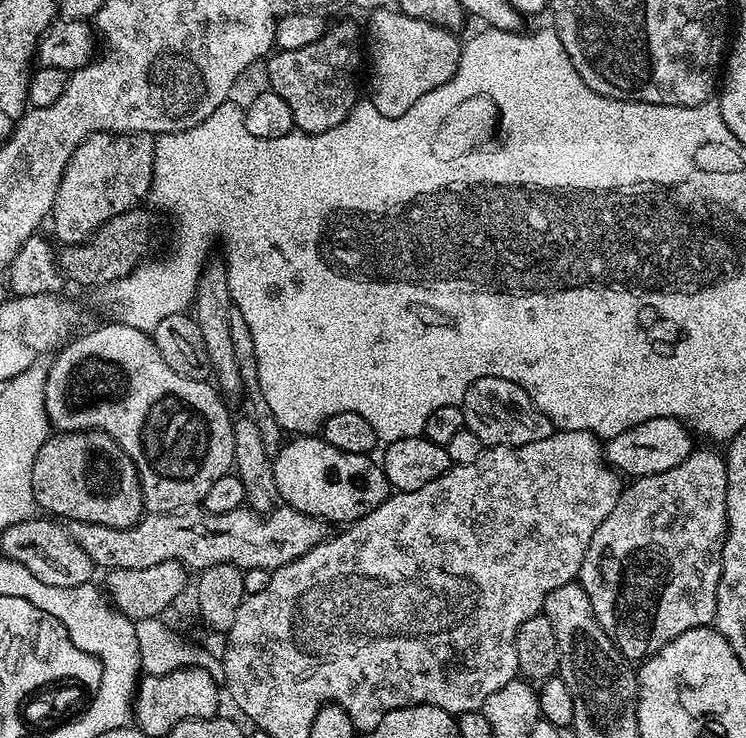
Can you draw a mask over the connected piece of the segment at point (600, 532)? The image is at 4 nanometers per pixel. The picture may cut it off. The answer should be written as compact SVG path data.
M693 450L674 470L662 470L662 474L650 474L638 476L631 481L632 484L621 491L618 502L610 514L594 530L594 538L590 538L590 546L582 558L578 583L582 590L586 590L586 598L590 598L590 606L594 606L594 614L602 626L604 633L609 636L616 645L621 656L629 662L643 662L649 656L653 656L666 642L678 638L678 634L686 634L686 630L695 628L707 628L716 619L716 595L718 594L718 582L720 581L720 567L722 566L722 550L724 549L724 537L728 534L728 511L726 510L726 490L728 489L728 466L723 455L716 452L700 452Z

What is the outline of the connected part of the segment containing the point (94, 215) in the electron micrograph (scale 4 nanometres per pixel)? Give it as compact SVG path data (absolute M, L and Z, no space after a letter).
M95 132L83 140L62 174L58 194L54 194L51 235L64 246L83 244L108 219L135 209L152 185L155 149L155 139L143 132Z

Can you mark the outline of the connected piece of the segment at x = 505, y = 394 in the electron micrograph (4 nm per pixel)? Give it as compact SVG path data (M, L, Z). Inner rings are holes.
M480 376L478 382L474 382L466 390L462 407L465 428L478 434L478 438L489 445L526 446L526 442L533 434L535 439L541 440L551 436L554 431L553 420L546 418L546 414L530 411L530 401L526 390L499 376Z

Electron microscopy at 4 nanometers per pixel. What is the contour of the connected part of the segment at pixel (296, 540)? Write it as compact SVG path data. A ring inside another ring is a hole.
M193 506L179 512L157 512L145 514L140 521L129 528L115 528L101 524L83 524L77 520L67 521L68 537L92 559L97 569L111 570L114 568L145 569L146 566L155 566L160 562L177 560L188 570L203 570L219 564L232 564L241 570L250 568L265 568L275 570L302 558L314 546L318 546L330 535L329 521L320 520L317 516L302 514L302 510L294 510L287 506L276 506L267 515L253 512L247 506L238 510L230 510L230 514L210 514L203 507Z

